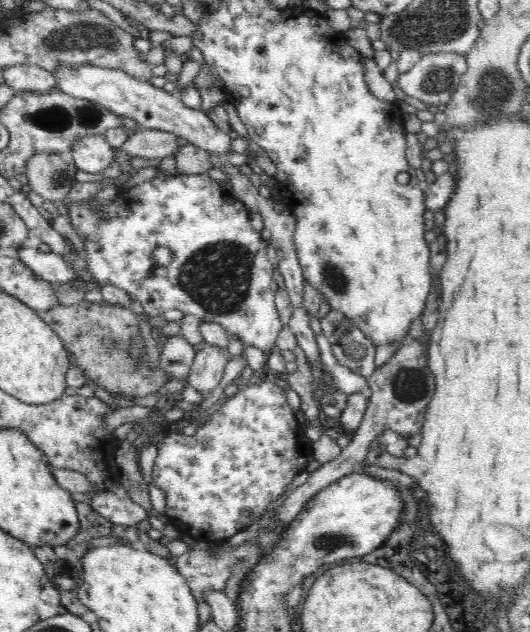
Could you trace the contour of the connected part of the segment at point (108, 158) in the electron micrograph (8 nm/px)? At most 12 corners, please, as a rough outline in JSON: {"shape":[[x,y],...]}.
{"shape":[[104,135],[84,136],[71,150],[78,169],[100,174],[114,162]]}

